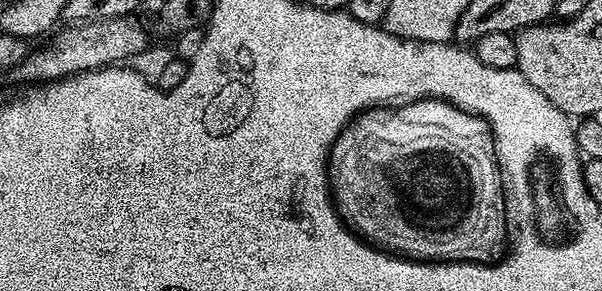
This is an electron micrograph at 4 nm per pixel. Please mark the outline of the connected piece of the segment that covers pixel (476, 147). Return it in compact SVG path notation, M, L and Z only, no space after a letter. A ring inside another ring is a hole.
M414 100L399 106L377 106L355 117L340 131L336 141L338 146L352 146L348 154L360 154L362 160L366 150L360 146L368 146L368 166L376 170L376 164L384 160L384 178L386 174L390 178L398 174L398 164L408 168L412 152L416 152L416 170L408 170L408 186L388 188L396 212L410 224L413 261L495 264L505 255L510 233L504 213L504 181L496 162L492 125L481 116L455 108L446 100ZM428 156L430 160L424 160ZM460 172L464 172L464 176L460 176ZM438 198L442 216L448 206L452 208L452 216L460 216L460 220L456 220L460 224L438 226ZM464 198L472 200L466 202L472 206L472 212L462 210Z

